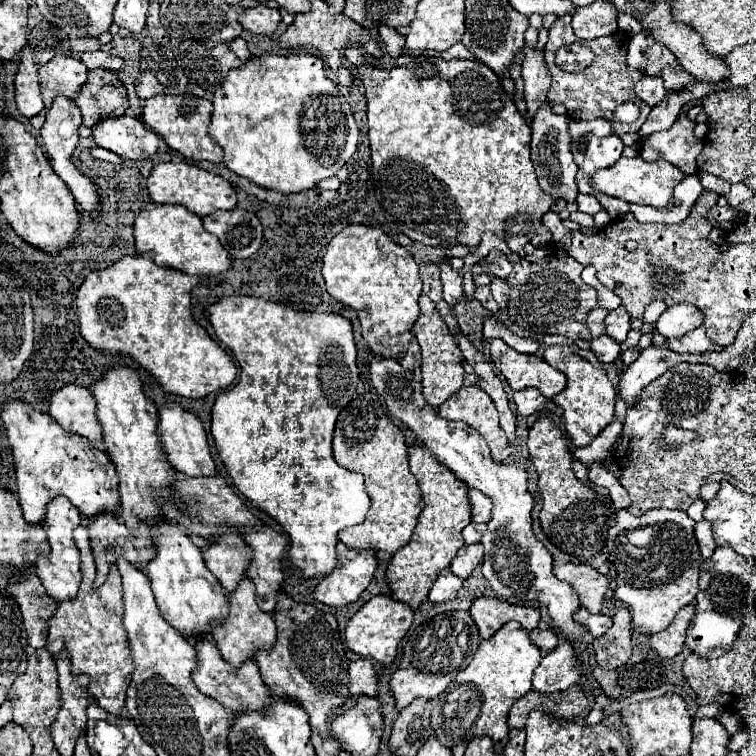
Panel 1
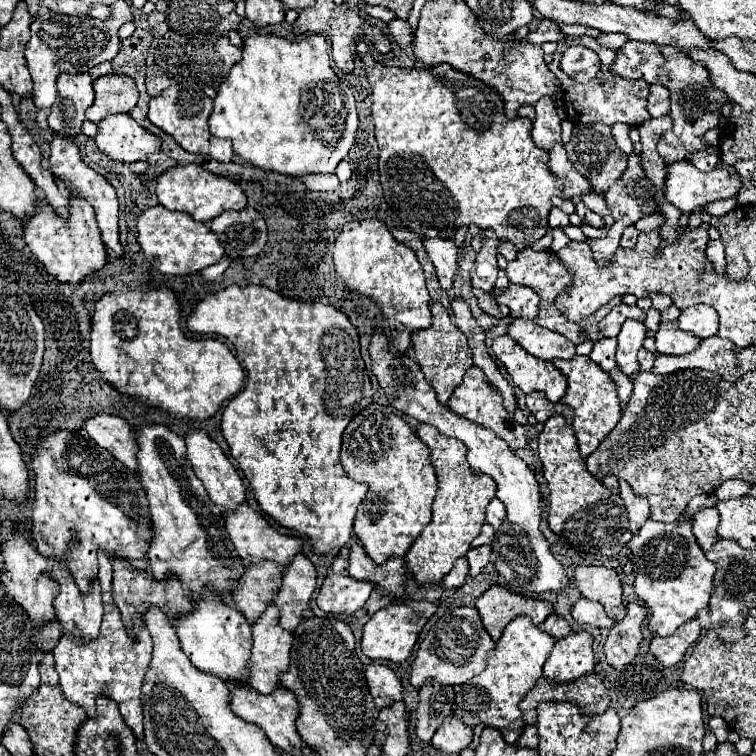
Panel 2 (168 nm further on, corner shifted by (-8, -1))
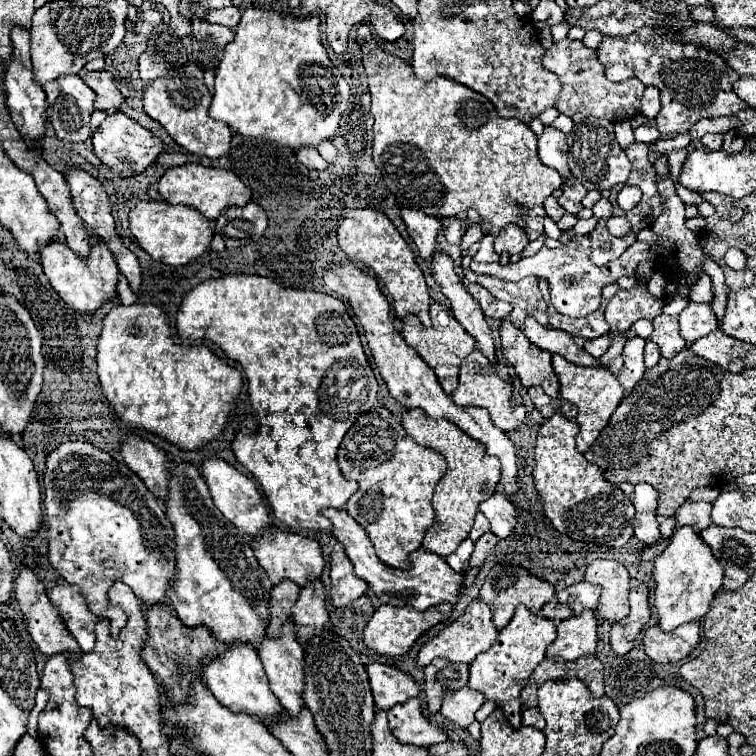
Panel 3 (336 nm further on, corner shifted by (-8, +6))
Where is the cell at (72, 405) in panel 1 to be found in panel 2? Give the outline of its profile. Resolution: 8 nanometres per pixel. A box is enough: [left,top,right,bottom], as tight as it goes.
[84,415,136,471]

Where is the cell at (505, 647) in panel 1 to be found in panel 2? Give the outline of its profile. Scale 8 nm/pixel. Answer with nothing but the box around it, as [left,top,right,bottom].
[454,615,554,743]

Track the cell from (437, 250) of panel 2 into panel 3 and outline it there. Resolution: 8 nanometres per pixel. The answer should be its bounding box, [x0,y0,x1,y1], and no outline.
[402,208,442,262]

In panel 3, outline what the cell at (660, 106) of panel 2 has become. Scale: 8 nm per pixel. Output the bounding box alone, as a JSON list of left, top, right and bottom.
[640,86,660,118]

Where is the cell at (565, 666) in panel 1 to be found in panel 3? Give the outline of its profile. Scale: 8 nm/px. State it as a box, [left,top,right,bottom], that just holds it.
[546,610,596,662]

